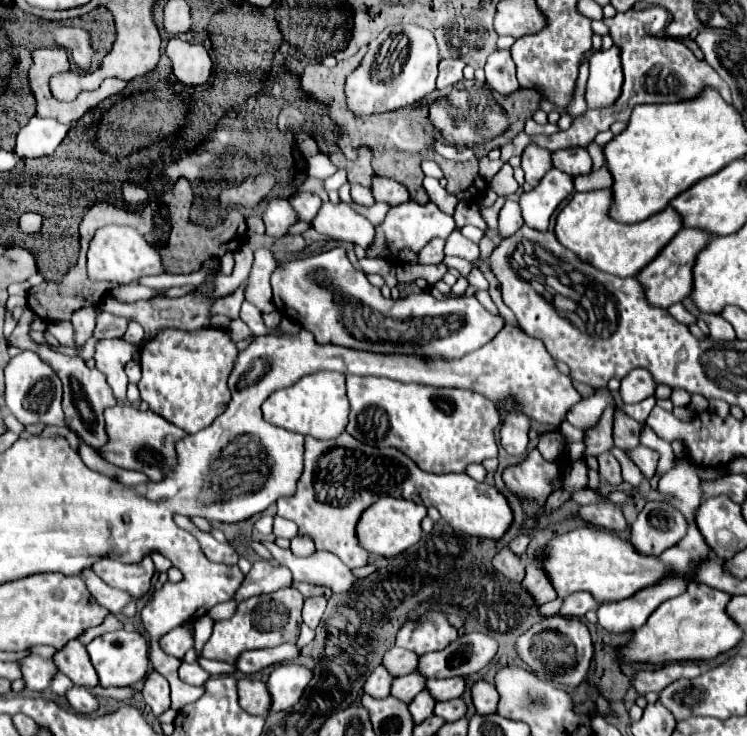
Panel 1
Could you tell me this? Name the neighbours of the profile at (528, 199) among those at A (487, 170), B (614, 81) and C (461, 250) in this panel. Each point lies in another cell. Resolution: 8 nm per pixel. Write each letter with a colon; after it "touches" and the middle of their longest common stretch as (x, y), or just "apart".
A: apart
B: apart
C: apart

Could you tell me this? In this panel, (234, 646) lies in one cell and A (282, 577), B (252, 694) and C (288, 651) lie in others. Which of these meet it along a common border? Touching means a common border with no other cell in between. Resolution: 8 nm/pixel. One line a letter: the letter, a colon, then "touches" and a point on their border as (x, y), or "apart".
A: touches (263, 593)
B: apart
C: touches (263, 648)

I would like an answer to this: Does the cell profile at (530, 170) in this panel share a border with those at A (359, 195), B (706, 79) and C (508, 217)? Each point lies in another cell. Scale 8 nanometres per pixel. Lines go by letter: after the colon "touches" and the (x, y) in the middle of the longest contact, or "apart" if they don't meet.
A: apart
B: touches (536, 148)
C: apart

